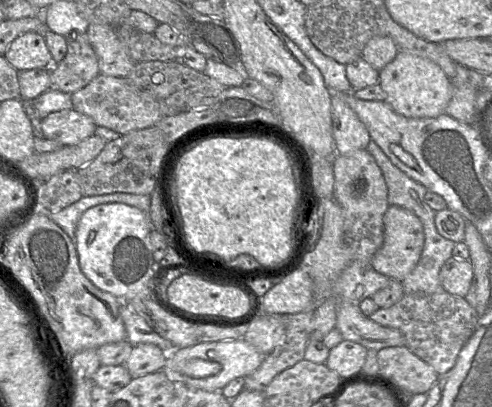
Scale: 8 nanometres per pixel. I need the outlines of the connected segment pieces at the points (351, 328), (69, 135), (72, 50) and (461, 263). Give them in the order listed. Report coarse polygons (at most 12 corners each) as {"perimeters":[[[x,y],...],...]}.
{"perimeters":[[[351,263],[333,286],[336,328],[368,350],[406,346],[360,309],[390,278]],[[74,109],[41,121],[43,137],[62,146],[95,135],[95,122]],[[87,32],[66,37],[51,88],[73,94],[100,75]],[[449,258],[439,280],[465,297],[474,279],[470,260]]]}

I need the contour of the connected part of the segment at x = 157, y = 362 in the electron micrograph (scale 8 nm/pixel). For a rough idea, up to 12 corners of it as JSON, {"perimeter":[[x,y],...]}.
{"perimeter":[[133,345],[124,363],[132,378],[161,371],[167,352]]}

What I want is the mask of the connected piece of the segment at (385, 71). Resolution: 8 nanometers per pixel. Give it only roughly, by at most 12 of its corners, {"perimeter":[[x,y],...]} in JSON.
{"perimeter":[[404,51],[379,71],[385,102],[410,118],[445,113],[452,83]]}

